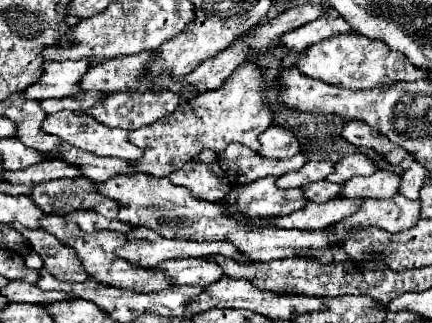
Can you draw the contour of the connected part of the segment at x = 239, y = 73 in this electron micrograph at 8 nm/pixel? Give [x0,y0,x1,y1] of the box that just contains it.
[128,62,272,176]

